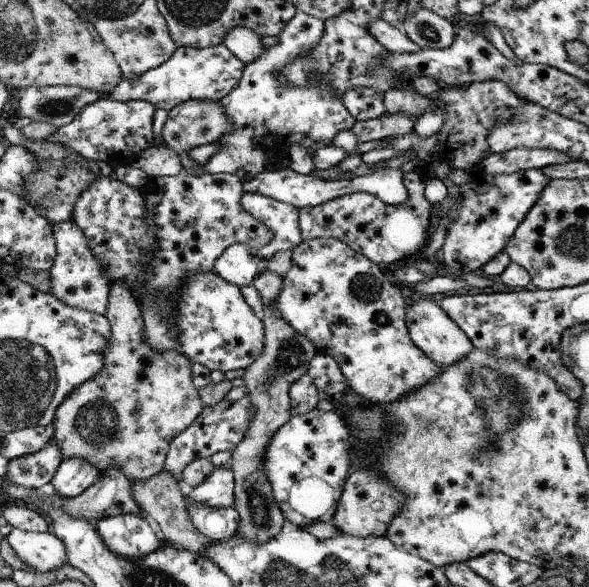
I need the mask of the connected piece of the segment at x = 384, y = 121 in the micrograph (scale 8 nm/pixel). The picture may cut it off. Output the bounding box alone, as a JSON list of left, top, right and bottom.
[352,112,416,142]

